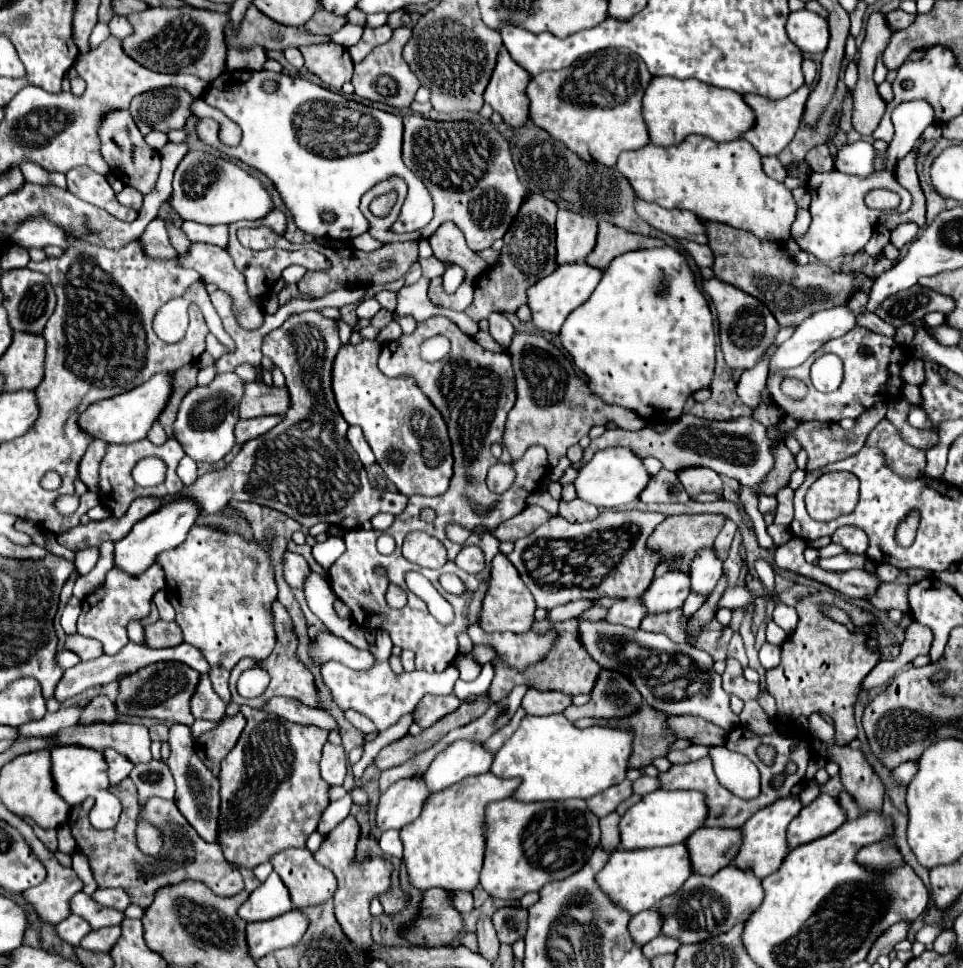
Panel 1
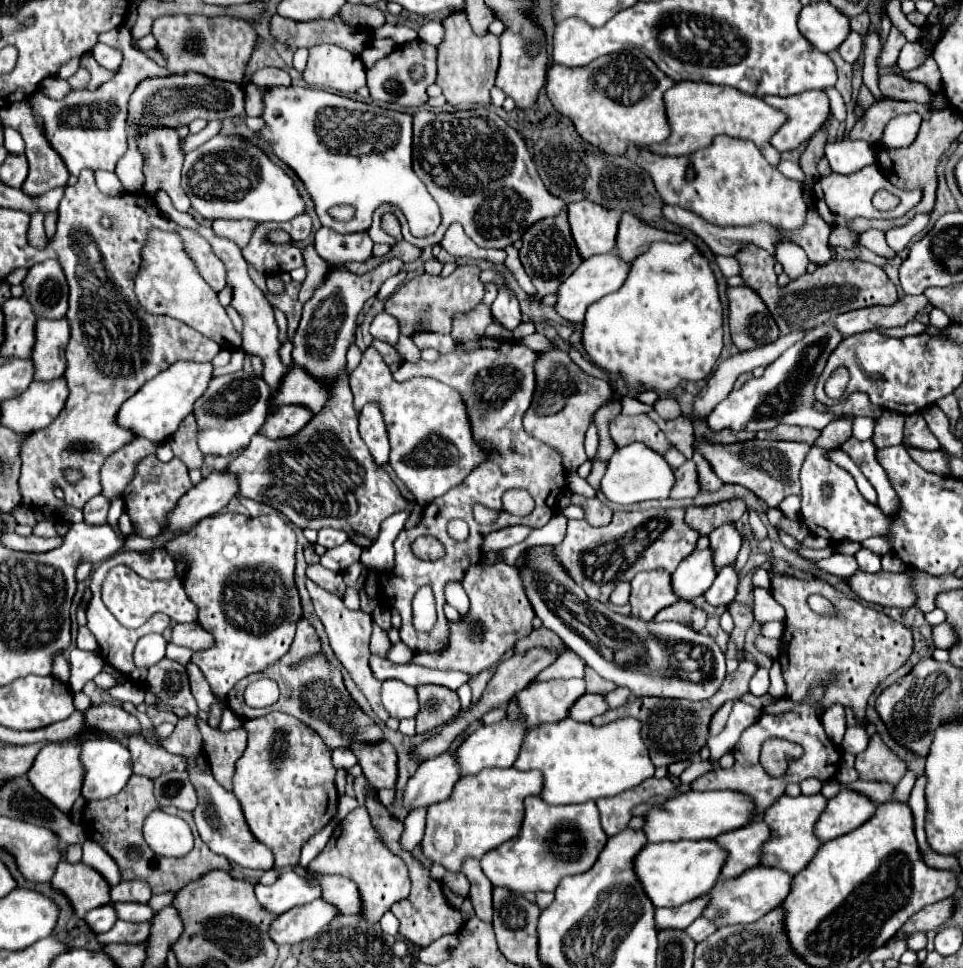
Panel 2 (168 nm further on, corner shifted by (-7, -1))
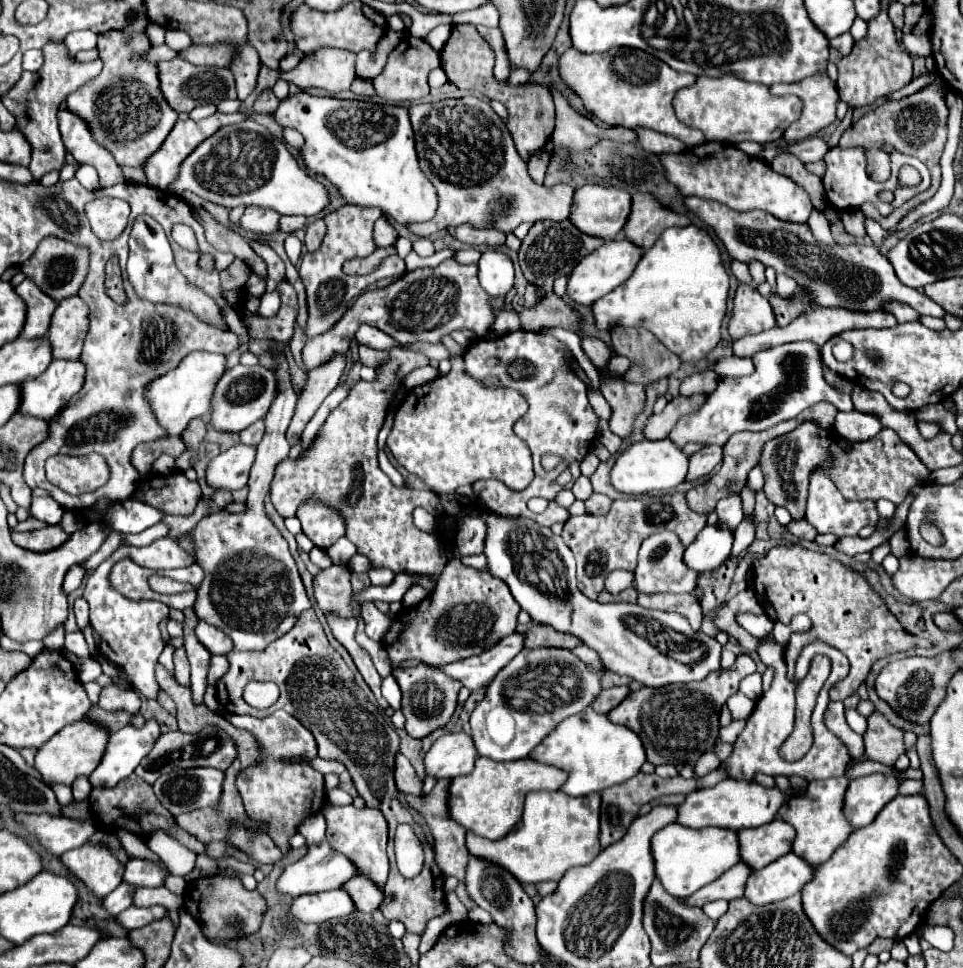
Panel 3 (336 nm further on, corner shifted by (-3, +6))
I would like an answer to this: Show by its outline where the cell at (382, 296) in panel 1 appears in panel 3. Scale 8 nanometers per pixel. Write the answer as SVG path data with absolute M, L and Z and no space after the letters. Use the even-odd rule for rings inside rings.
M453 259L443 261L439 267L433 269L415 269L405 273L401 279L397 279L395 283L387 285L387 287L379 287L373 291L363 293L353 307L343 315L343 319L335 325L335 329L329 329L325 335L319 335L311 341L305 343L303 347L303 365L307 367L307 371L327 363L333 359L333 355L345 355L349 351L351 341L355 339L355 333L359 329L359 325L367 323L367 325L375 325L381 331L385 331L387 335L391 335L393 339L397 339L399 343L413 343L413 341L429 341L429 343L437 343L441 339L441 335L453 333L457 329L469 329L473 333L477 333L477 337L483 337L491 325L491 317L493 317L493 307L503 309L503 301L495 301L493 297L487 297L487 293L483 291L483 287L477 281L477 265L459 265Z

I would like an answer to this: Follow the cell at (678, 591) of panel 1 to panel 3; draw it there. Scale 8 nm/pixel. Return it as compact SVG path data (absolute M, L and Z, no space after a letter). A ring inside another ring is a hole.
M719 525L705 527L699 537L685 549L683 563L695 573L711 573L725 563L731 553L731 545L733 535L729 529Z

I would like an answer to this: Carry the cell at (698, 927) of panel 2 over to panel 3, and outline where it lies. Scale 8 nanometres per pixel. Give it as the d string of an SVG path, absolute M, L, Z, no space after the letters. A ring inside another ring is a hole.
M713 901L713 903L707 903L703 907L705 915L711 919L711 921L717 921L725 911L727 911L727 901Z

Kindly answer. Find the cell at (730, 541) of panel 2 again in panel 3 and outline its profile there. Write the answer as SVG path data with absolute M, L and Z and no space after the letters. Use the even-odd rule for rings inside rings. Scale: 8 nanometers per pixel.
M727 497L721 499L715 507L715 513L719 517L719 525L727 527L731 533L737 529L737 525L743 521L743 509L739 497Z

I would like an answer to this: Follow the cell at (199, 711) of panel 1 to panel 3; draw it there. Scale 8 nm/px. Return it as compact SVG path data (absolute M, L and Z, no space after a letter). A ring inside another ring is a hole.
M179 647L175 649L173 653L173 663L175 663L175 679L183 685L183 687L189 687L189 661L187 661L187 655L185 655L185 649Z

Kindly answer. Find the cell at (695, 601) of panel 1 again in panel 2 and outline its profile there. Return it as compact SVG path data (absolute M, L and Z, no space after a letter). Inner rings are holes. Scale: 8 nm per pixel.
M727 564L725 568L719 570L713 586L705 594L705 600L713 606L719 606L719 604L727 606L733 602L737 594L737 584L739 584L739 574L735 572L733 564Z

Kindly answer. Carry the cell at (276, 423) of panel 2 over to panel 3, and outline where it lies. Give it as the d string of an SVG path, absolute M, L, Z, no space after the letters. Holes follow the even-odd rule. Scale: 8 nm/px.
M333 357L327 365L321 365L319 369L313 369L309 373L305 387L301 389L301 395L297 397L295 415L287 429L287 441L291 445L301 437L305 425L319 409L323 399L337 387L343 369L345 369L345 357Z

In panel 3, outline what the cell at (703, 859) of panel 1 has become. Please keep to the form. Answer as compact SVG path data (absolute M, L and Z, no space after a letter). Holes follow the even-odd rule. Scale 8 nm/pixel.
M773 819L767 825L741 829L739 831L739 853L741 861L751 869L763 869L771 861L791 851L795 831L785 821Z

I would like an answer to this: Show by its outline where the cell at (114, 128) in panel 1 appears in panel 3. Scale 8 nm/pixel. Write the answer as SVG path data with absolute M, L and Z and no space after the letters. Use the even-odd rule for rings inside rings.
M142 214L134 221L129 236L129 261L127 261L127 273L129 281L137 293L137 297L151 301L151 303L163 303L163 305L173 305L181 307L185 311L191 311L197 319L205 321L211 327L229 331L229 325L225 321L223 311L219 309L217 301L209 297L203 289L197 289L191 285L185 275L177 269L173 251L169 245L169 239L161 225L147 214Z

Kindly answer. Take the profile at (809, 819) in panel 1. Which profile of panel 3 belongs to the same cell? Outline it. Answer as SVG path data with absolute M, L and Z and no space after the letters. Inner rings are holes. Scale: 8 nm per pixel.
M867 775L849 781L843 815L853 829L869 825L875 815L897 795L897 779L893 775Z

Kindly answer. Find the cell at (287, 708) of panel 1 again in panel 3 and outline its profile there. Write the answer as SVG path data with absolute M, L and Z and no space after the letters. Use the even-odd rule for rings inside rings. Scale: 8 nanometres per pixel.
M397 753L395 757L395 785L399 791L421 795L421 781L417 779L411 763L407 757Z

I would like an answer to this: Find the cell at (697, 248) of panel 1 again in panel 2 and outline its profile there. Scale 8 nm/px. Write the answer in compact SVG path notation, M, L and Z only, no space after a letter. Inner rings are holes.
M717 256L717 264L723 272L723 276L739 276L739 262L735 258L727 258L727 256Z

